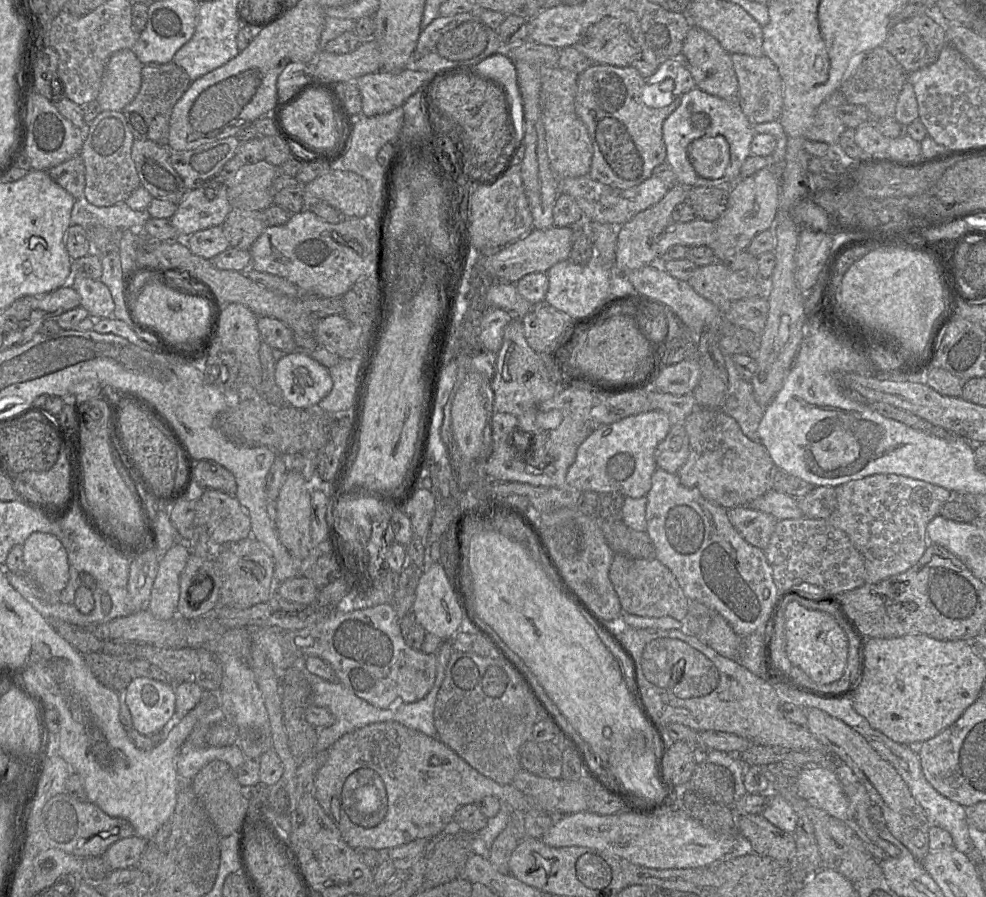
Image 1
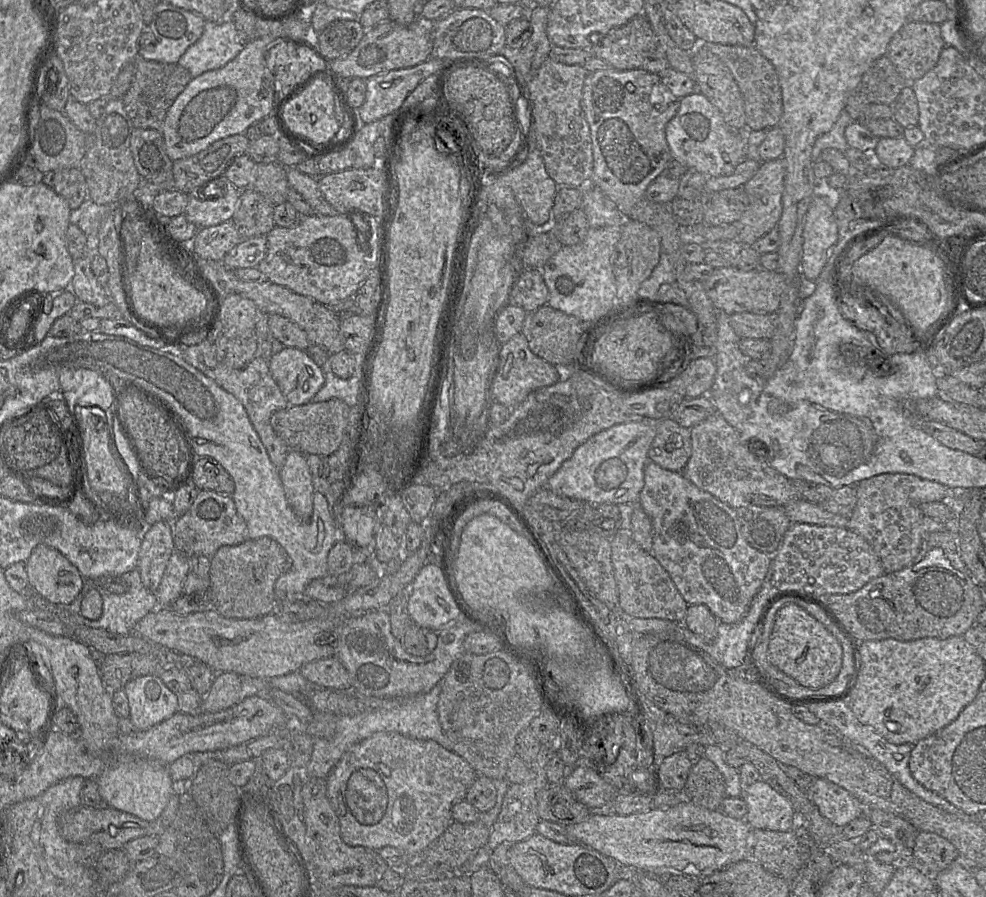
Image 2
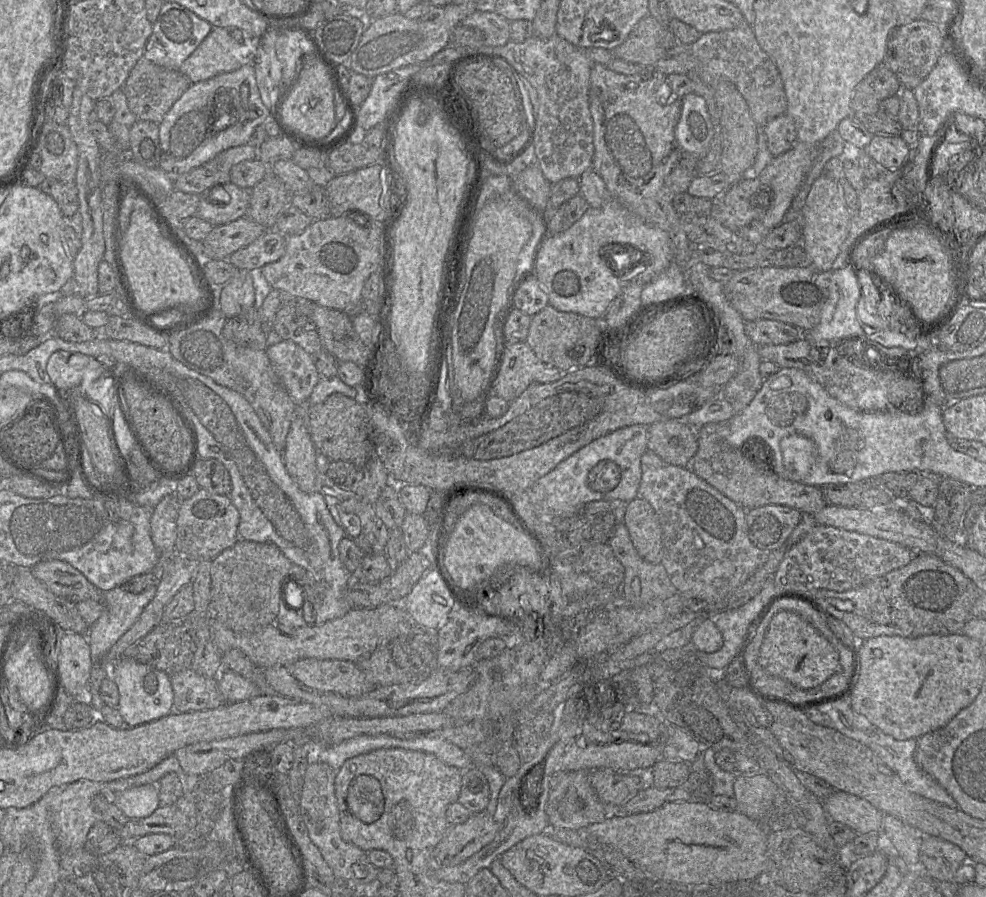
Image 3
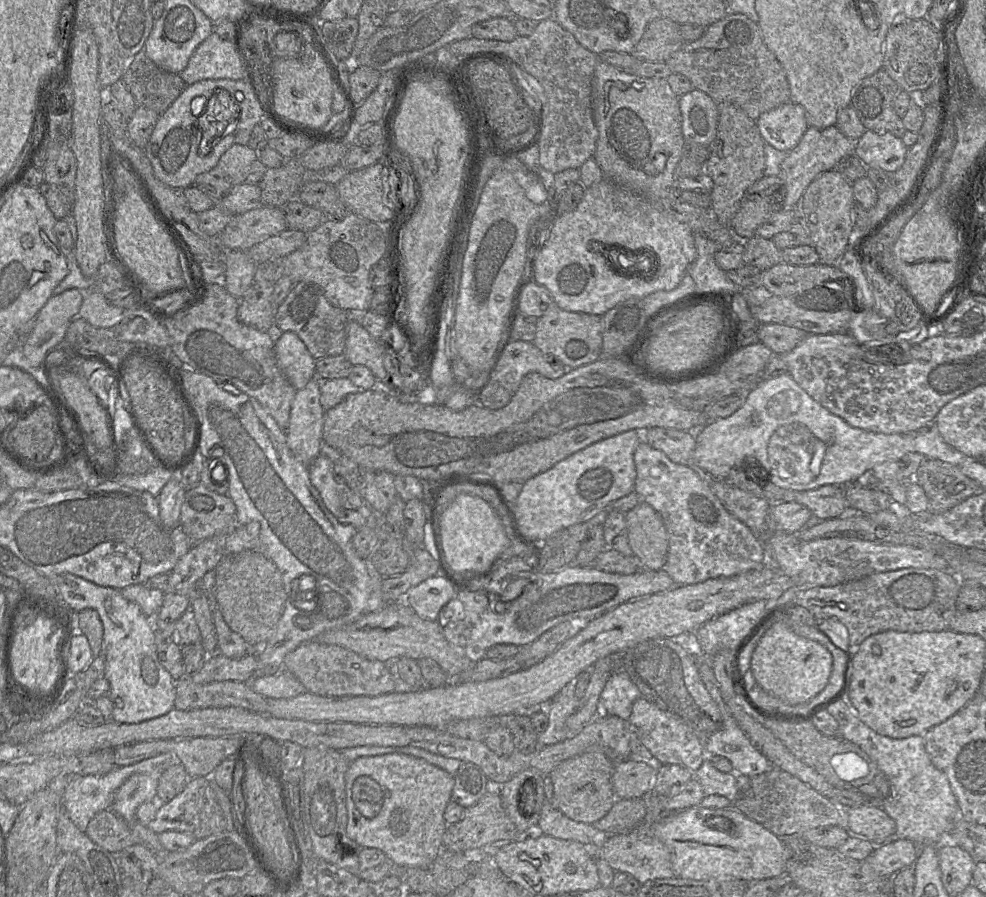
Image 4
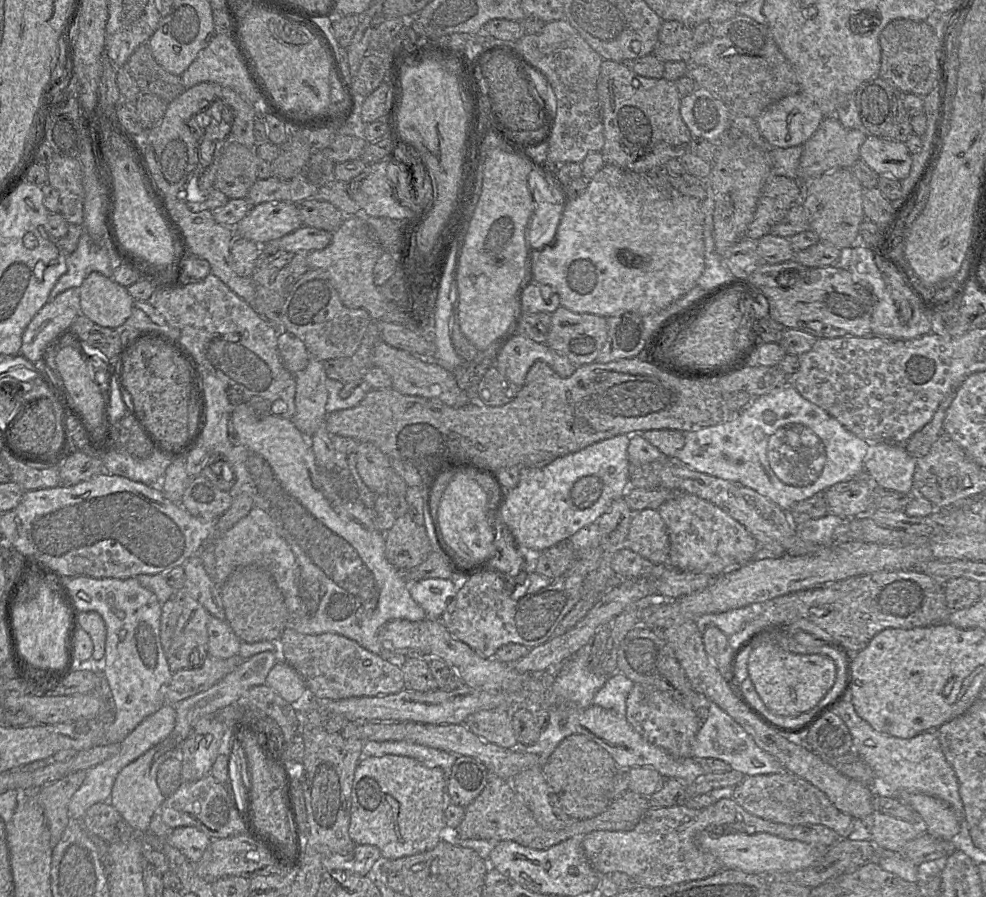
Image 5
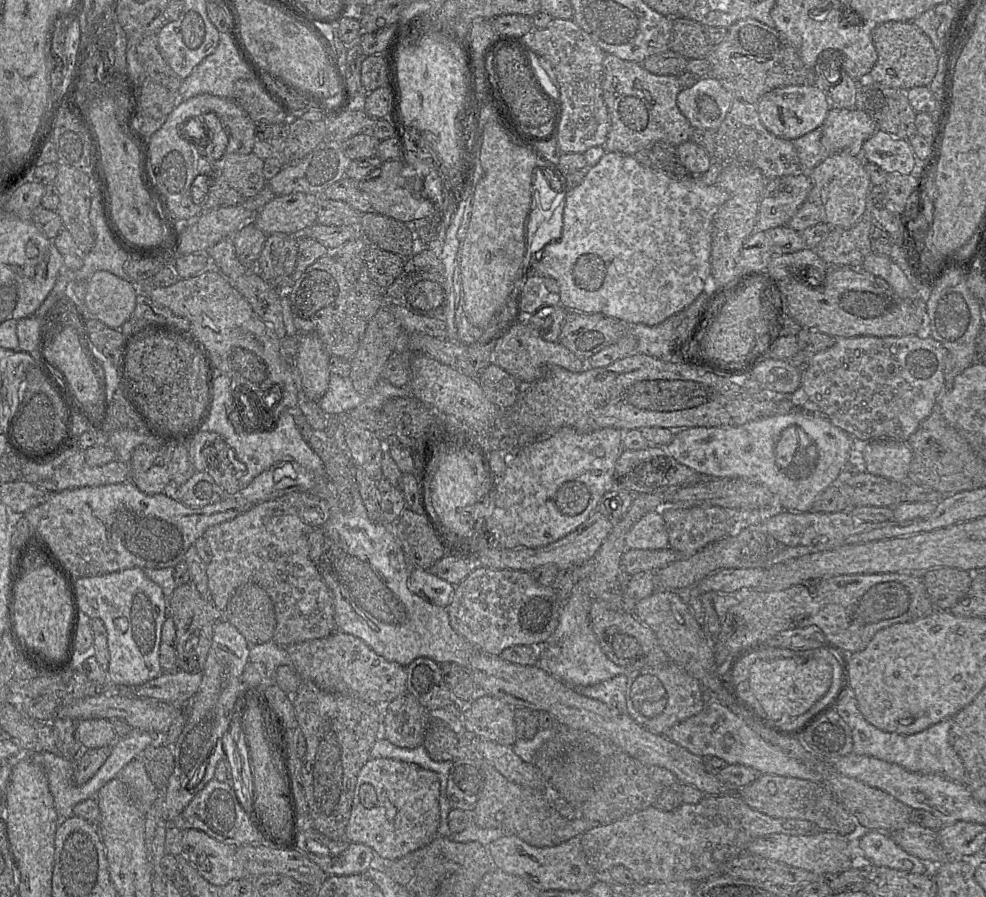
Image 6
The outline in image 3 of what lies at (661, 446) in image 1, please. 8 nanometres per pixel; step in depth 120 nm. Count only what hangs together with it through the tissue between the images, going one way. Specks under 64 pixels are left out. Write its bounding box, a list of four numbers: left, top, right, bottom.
[647,418,700,467]

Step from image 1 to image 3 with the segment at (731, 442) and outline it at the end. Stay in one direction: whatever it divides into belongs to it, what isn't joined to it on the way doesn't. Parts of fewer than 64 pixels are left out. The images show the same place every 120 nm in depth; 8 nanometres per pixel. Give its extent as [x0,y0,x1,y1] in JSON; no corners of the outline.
[689,421,827,515]

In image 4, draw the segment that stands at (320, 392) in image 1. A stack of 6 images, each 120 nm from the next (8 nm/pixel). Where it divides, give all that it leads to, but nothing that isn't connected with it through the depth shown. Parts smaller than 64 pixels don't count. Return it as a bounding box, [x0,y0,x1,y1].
[274,332,318,390]

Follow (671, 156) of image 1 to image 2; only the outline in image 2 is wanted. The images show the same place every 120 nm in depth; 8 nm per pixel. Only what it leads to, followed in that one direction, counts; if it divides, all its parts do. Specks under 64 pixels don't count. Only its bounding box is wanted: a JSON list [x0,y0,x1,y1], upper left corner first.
[666,89,749,177]

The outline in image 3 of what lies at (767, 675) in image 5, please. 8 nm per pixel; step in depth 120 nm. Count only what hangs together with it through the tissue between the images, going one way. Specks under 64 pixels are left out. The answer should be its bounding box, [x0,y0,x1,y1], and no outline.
[759,612,839,690]

